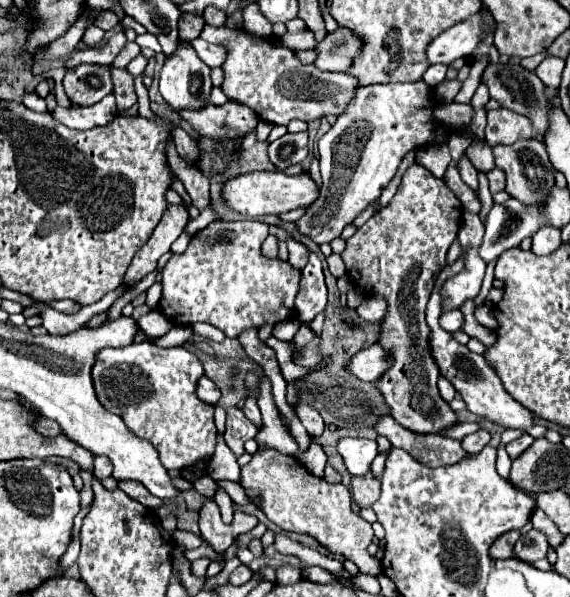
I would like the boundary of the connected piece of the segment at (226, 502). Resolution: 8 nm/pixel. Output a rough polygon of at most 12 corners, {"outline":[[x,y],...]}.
{"outline":[[223,487],[213,499],[227,525],[233,521],[233,501]]}

